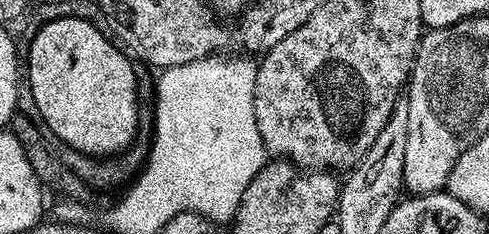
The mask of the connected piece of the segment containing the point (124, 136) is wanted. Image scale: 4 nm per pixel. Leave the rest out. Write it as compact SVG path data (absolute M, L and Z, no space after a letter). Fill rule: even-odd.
M65 17L48 21L34 34L29 45L31 92L46 125L55 135L79 152L96 157L104 158L128 148L136 135L134 62L125 58L126 54L112 40L105 38L89 20L83 18Z

